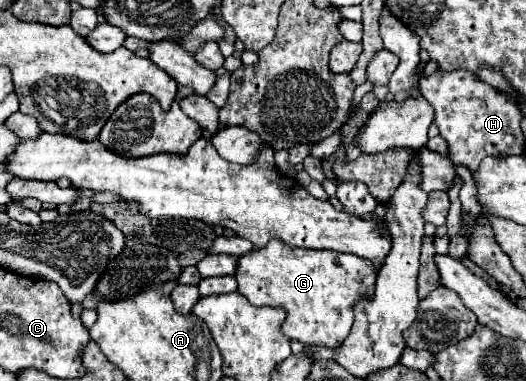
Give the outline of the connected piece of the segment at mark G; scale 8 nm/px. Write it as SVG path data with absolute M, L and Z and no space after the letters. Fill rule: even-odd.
M279 240L239 258L235 278L239 292L253 306L273 306L287 312L283 334L305 346L339 348L351 330L355 302L371 298L377 270L371 262L329 250L291 250Z

